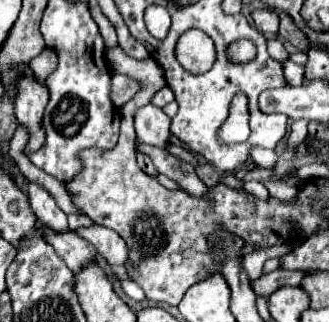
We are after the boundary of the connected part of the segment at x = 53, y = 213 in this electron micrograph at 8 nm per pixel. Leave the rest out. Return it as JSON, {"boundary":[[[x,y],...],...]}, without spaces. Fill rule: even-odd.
{"boundary":[[[29,182],[27,194],[29,194],[31,210],[37,216],[37,220],[41,220],[43,224],[47,224],[51,230],[57,230],[57,232],[69,230],[67,214],[57,206],[55,198],[43,186],[39,186],[37,182]]]}

